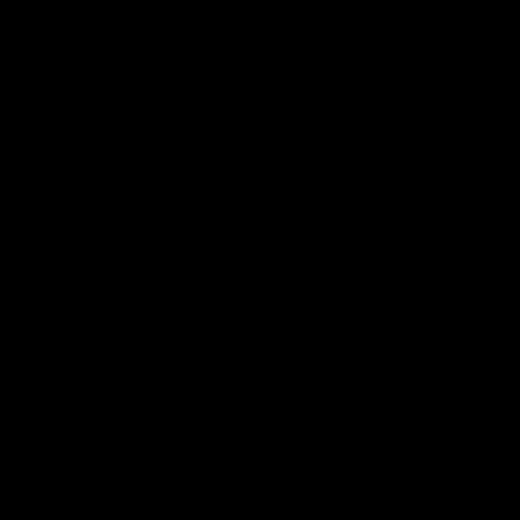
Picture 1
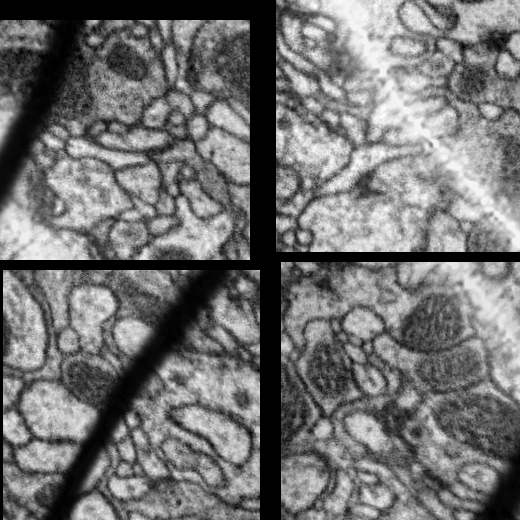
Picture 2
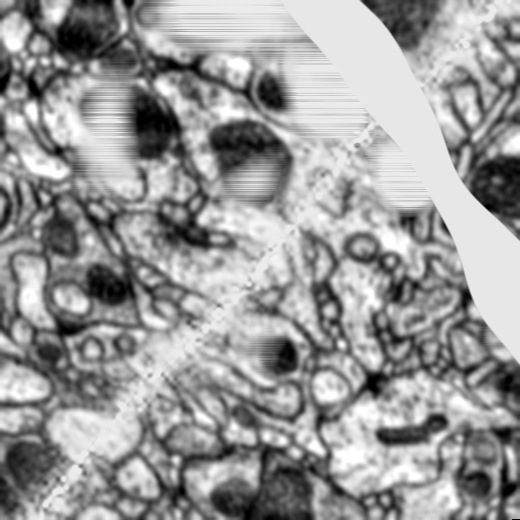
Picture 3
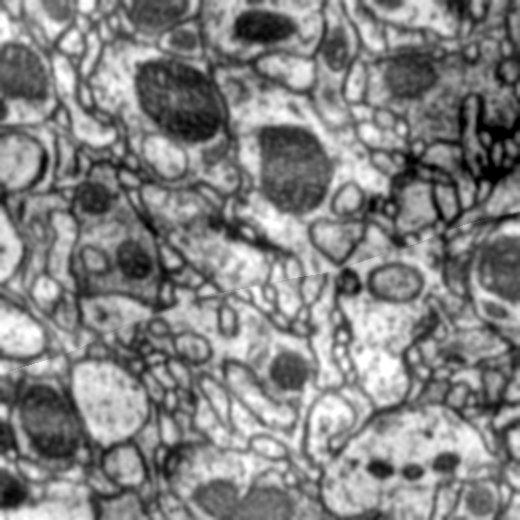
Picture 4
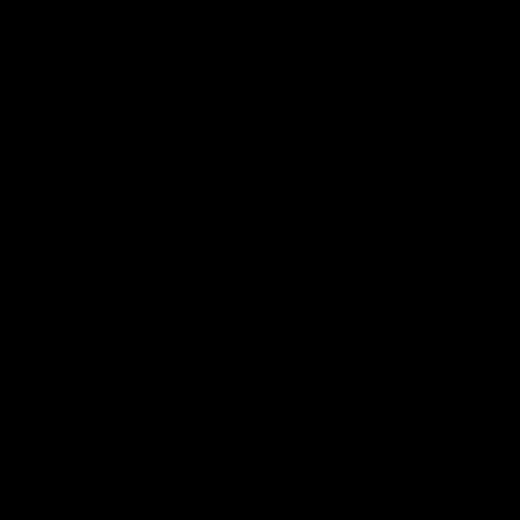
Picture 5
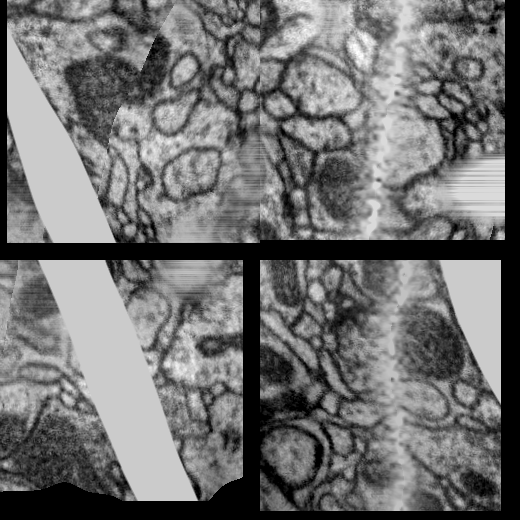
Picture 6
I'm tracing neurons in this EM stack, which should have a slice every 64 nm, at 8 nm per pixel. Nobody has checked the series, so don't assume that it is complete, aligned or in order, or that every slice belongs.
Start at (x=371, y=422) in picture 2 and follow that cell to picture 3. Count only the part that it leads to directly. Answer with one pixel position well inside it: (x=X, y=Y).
(x=19, y=135)

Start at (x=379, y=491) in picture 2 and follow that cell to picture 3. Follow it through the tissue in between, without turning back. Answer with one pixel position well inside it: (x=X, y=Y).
(x=42, y=218)

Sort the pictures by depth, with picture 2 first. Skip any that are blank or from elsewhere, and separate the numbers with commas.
2, 3, 4, 6

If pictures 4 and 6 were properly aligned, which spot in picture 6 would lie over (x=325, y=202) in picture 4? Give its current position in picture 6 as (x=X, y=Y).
(x=160, y=78)

